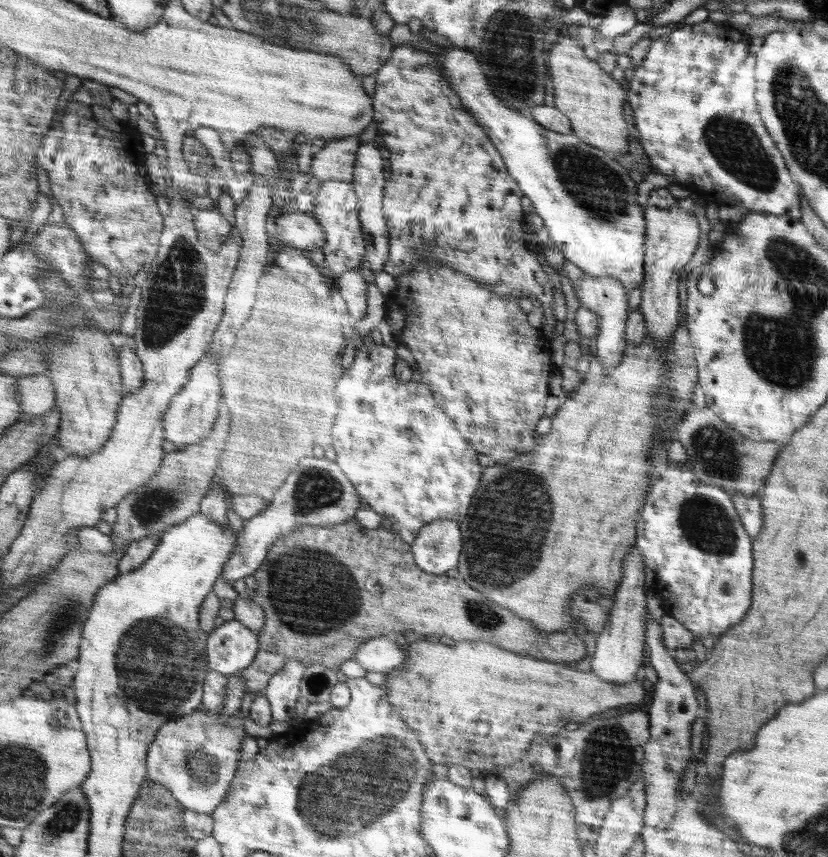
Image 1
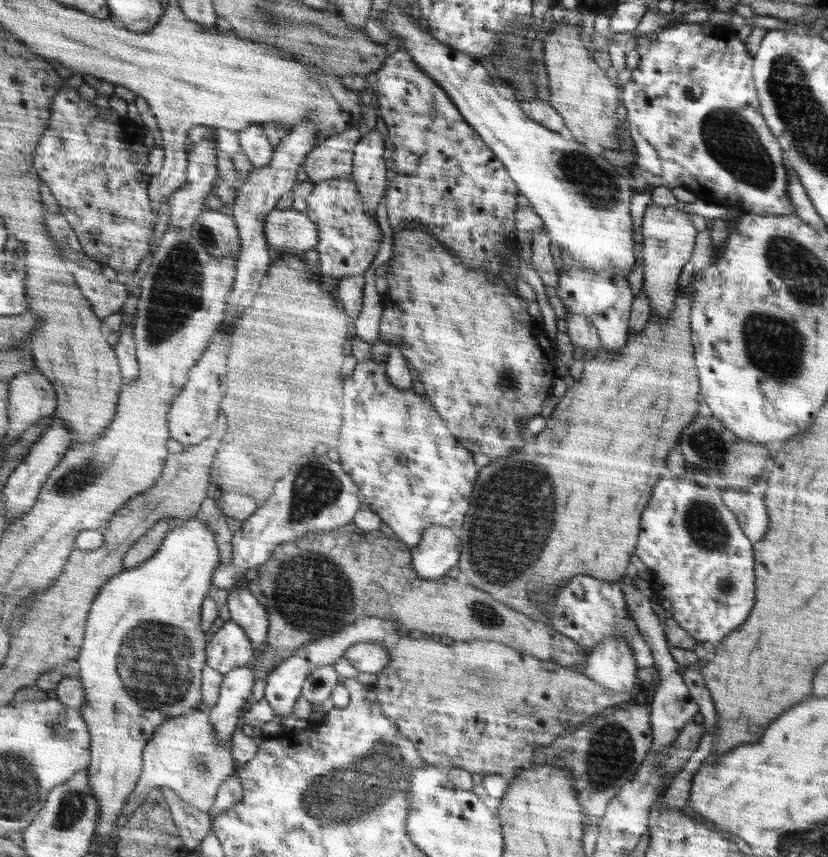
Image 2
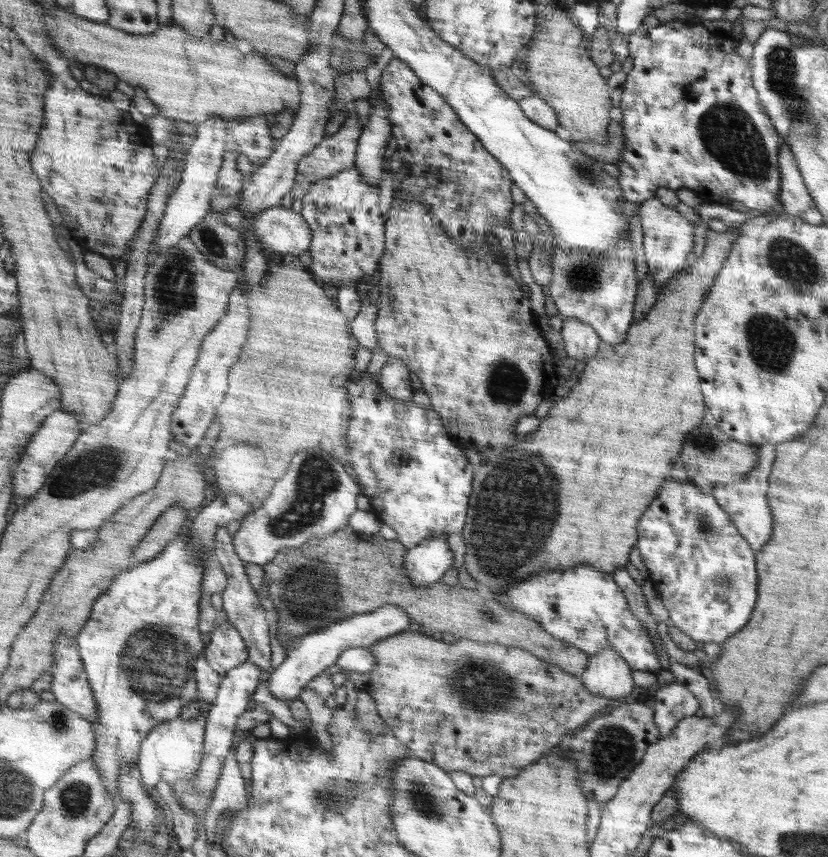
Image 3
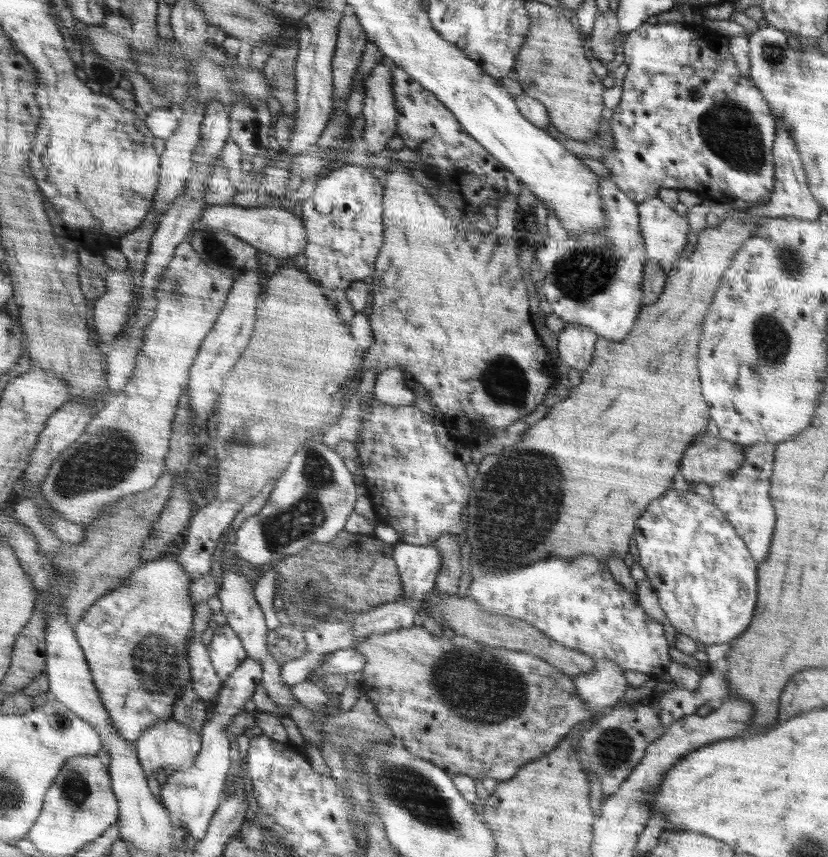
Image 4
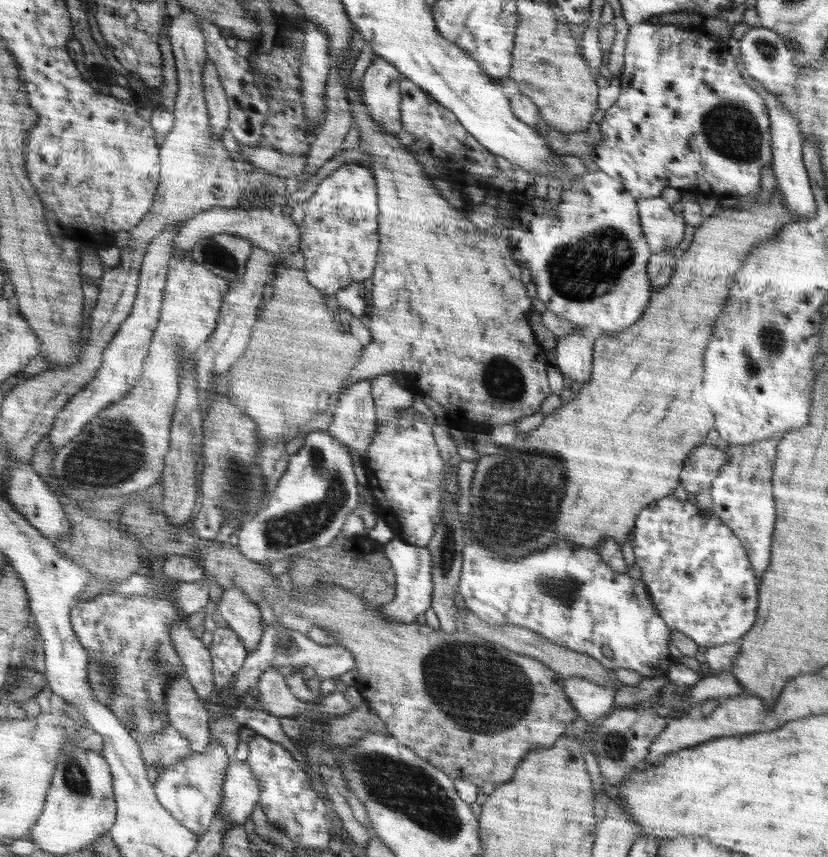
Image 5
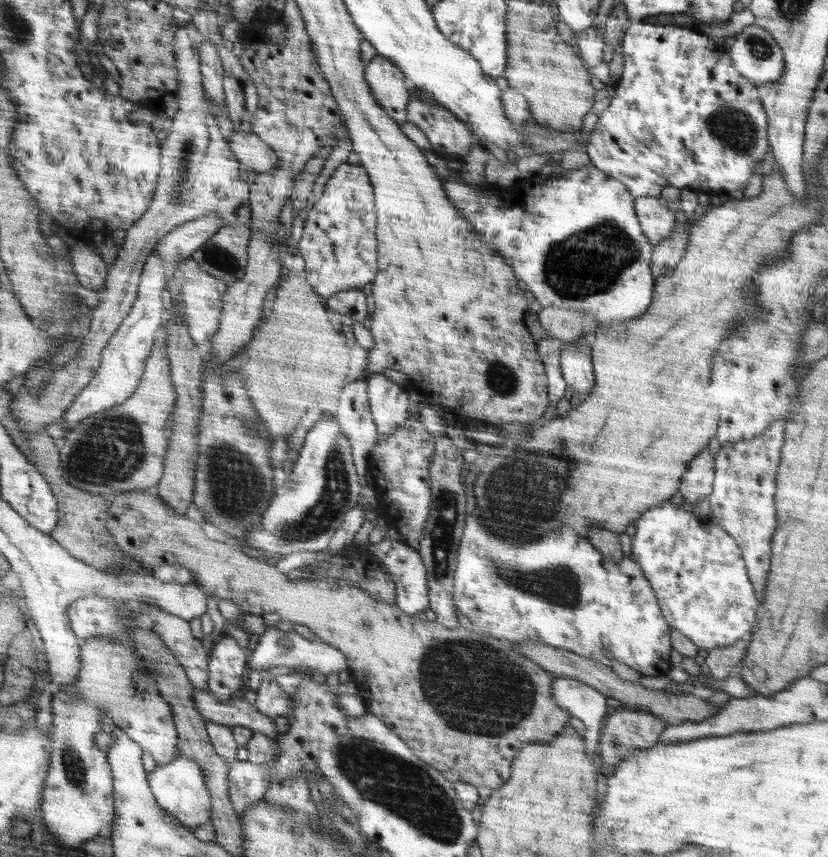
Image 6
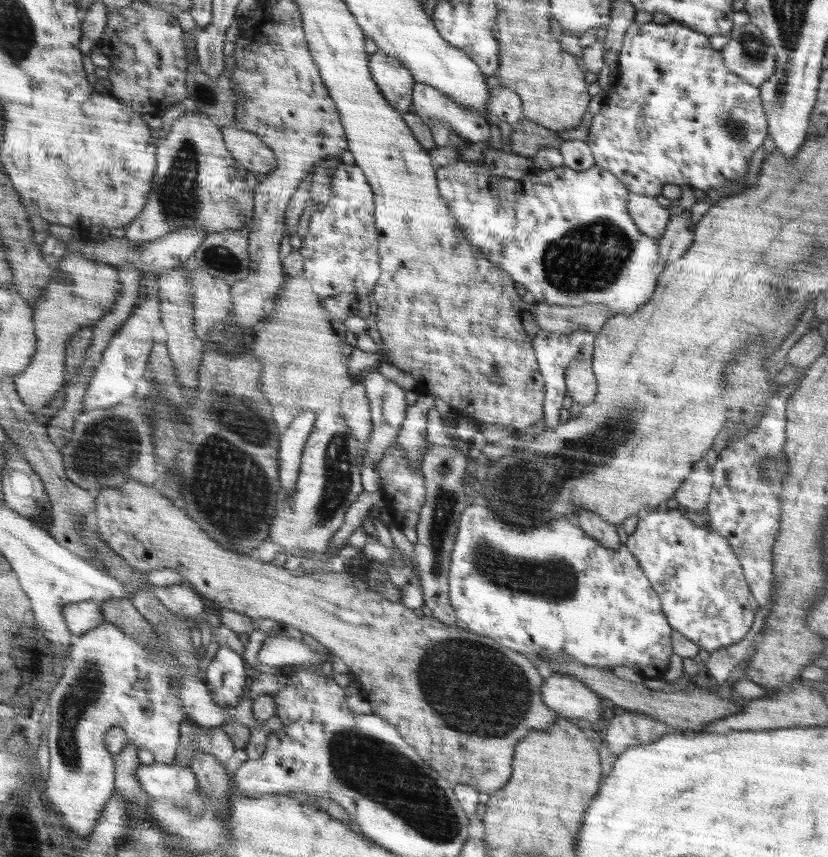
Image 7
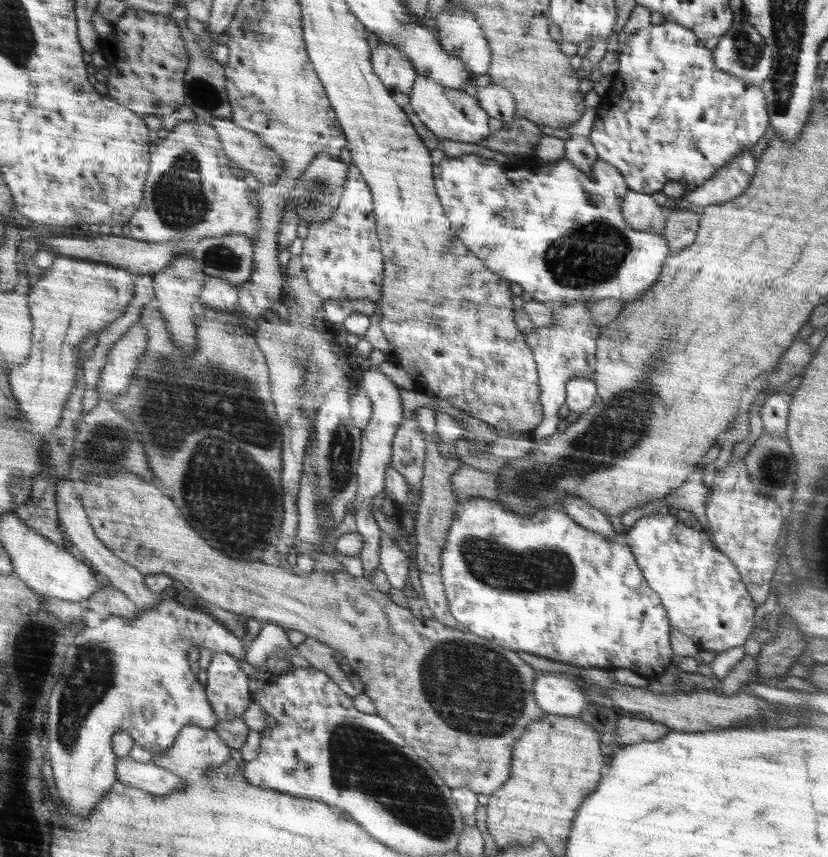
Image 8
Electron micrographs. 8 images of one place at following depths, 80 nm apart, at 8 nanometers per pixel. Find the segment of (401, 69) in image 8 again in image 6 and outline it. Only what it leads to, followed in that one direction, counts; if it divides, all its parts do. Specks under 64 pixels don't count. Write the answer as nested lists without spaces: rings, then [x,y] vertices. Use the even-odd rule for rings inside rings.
[[[378,55],[368,64],[364,74],[375,99],[398,126],[404,125],[409,106],[408,88],[406,88],[408,78],[394,62],[380,58]]]

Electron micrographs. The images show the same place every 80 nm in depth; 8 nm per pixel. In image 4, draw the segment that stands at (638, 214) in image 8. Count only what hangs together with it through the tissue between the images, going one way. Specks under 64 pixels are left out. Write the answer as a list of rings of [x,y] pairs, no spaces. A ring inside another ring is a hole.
[[[659,196],[639,204],[641,233],[645,238],[645,246],[647,247],[649,257],[658,261],[662,266],[662,270],[667,274],[676,266],[676,259],[679,258],[682,248],[686,246],[688,240],[688,220],[686,216],[678,216],[668,204],[664,204]]]

